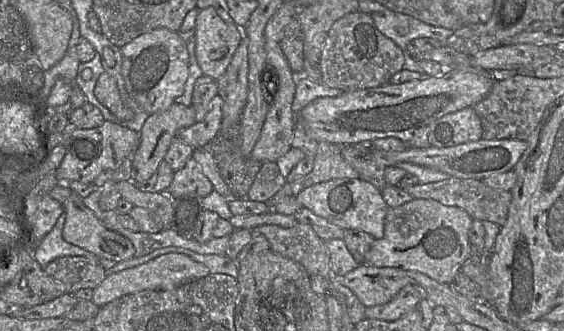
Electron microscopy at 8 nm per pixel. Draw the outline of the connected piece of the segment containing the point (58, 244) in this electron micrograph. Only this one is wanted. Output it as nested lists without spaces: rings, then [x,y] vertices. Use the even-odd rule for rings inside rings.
[[[64,211],[52,230],[43,238],[40,244],[32,250],[35,260],[42,268],[46,267],[51,261],[64,256],[84,256],[89,260],[99,260],[100,258],[93,253],[78,246],[66,242],[63,238],[63,228],[66,221]]]

